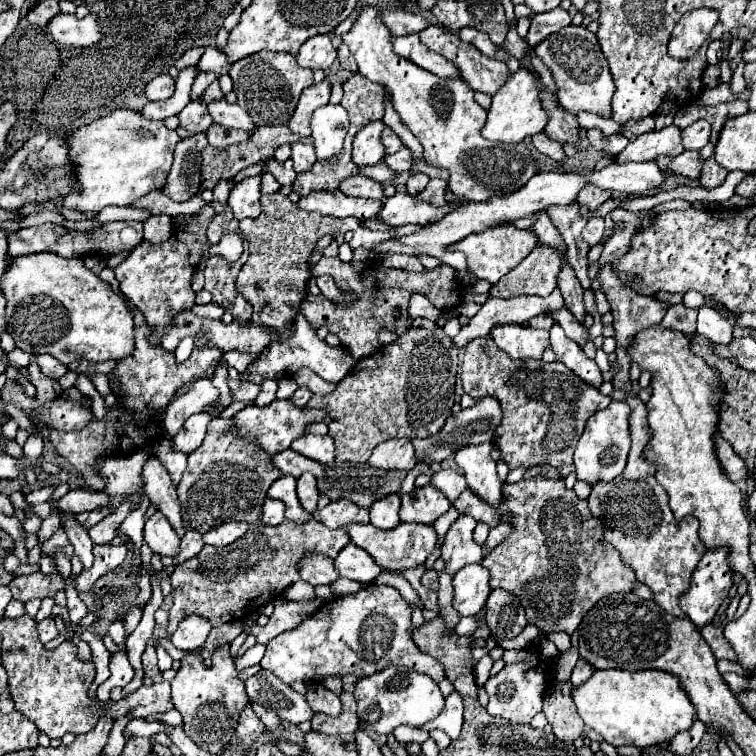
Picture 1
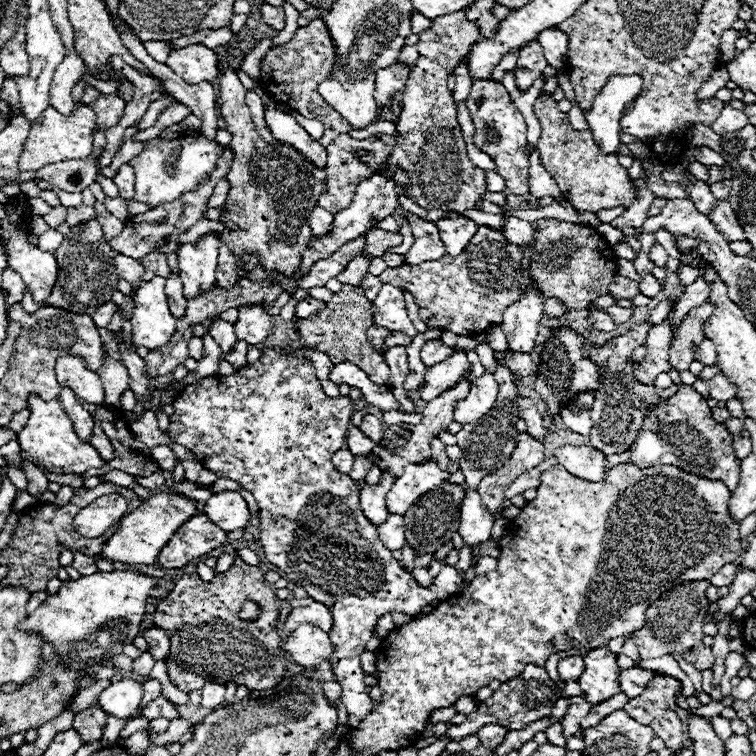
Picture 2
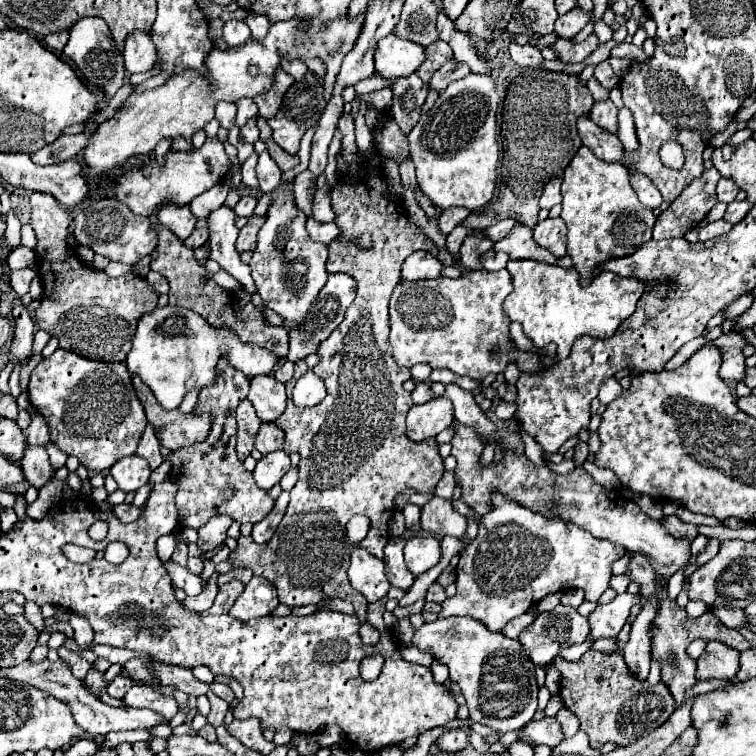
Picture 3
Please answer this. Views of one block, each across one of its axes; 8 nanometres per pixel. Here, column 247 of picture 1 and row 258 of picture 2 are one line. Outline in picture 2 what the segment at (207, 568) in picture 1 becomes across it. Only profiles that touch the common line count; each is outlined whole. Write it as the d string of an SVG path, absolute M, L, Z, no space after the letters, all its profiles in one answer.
M544 218L536 224L534 242L534 260L530 264L530 272L534 280L538 280L538 286L546 298L556 298L560 304L574 310L586 310L588 302L610 294L608 286L618 272L616 256L594 228Z

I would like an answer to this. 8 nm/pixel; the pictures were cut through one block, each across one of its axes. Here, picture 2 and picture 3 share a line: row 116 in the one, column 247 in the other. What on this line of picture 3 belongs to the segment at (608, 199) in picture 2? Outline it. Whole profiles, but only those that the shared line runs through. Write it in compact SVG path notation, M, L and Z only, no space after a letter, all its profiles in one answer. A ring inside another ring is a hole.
M386 116L382 120L382 130L372 132L372 156L364 156L364 152L358 148L358 168L350 170L348 162L338 154L336 164L338 164L338 182L332 188L332 210L336 214L336 224L342 228L346 240L344 242L332 242L328 246L330 254L326 262L326 269L329 274L348 273L354 276L358 282L356 286L356 298L346 312L344 322L340 328L336 328L328 340L320 344L320 364L314 366L314 374L320 376L326 384L328 396L314 408L298 408L292 402L292 388L300 376L308 372L306 362L296 362L296 374L294 378L286 384L288 392L288 408L286 412L276 420L276 424L284 430L286 442L284 450L286 452L298 452L300 454L300 464L298 464L298 482L290 490L290 504L288 510L282 518L282 524L266 544L256 544L250 536L240 536L236 550L230 552L230 564L236 568L250 568L254 576L266 578L276 590L280 604L284 606L304 606L312 602L320 602L322 598L342 598L354 604L356 616L360 622L366 620L366 598L356 592L350 582L348 582L348 562L350 562L350 552L354 546L370 546L370 553L376 558L384 558L384 546L388 542L388 520L392 516L392 504L396 494L434 494L436 484L440 482L444 474L442 458L438 454L438 442L432 438L428 442L416 444L406 438L404 434L404 420L406 420L406 410L412 406L410 392L402 388L402 384L410 378L408 368L400 368L394 358L392 358L392 348L388 344L388 302L392 296L394 286L400 282L400 266L404 258L408 258L416 250L426 250L434 254L444 266L454 266L456 256L448 252L448 248L438 250L436 244L426 238L422 232L414 230L408 220L408 212L404 208L404 202L400 196L392 194L386 184L386 174L384 174L384 162L392 158L394 162L402 164L410 160L410 146L404 134L400 134L400 128L396 122ZM370 232L374 246L370 250L356 250L348 240L354 238L356 234ZM354 514L364 514L370 518L370 532L360 544L352 544L346 538L346 522Z

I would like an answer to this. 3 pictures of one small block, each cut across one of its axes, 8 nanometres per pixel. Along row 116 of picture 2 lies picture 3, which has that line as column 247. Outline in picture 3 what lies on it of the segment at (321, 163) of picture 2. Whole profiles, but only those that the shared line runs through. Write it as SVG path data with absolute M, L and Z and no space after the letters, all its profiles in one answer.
M222 206L208 216L210 248L212 248L210 258L216 260L230 276L234 276L248 294L256 294L258 290L250 276L250 266L242 264L240 254L234 248L238 238L238 228L234 224L234 218L236 214L228 206Z

